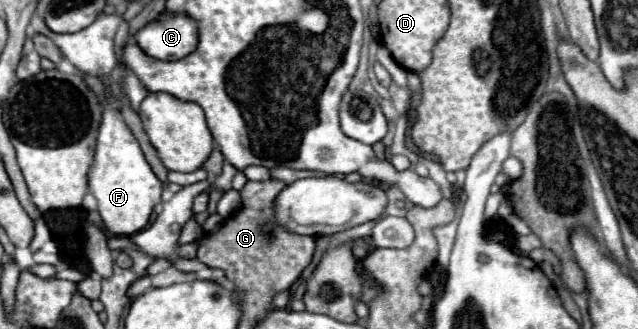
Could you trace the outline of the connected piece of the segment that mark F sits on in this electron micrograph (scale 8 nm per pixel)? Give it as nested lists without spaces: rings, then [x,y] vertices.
[[[102,75],[100,81],[104,87],[104,101],[102,101],[104,111],[102,111],[102,123],[100,123],[100,131],[98,131],[94,163],[88,173],[88,187],[90,187],[90,193],[98,201],[98,213],[102,217],[106,229],[112,235],[130,237],[148,225],[152,209],[160,201],[160,195],[164,191],[164,185],[152,173],[136,137],[124,123],[124,119],[120,115],[118,99],[112,93],[108,75]]]

